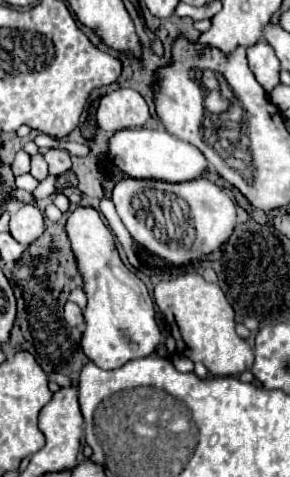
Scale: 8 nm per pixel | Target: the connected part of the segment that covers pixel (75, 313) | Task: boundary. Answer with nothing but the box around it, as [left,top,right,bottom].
[64,302,82,326]

